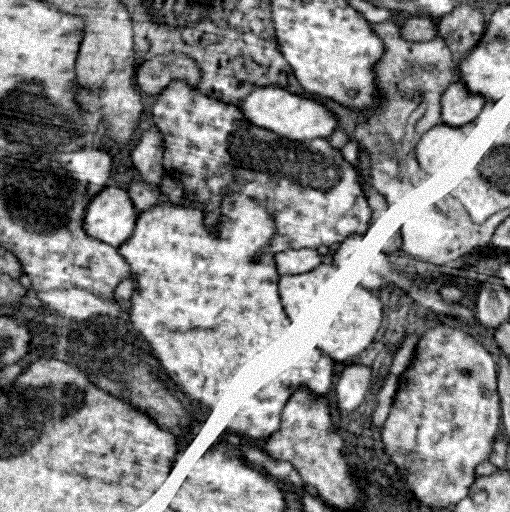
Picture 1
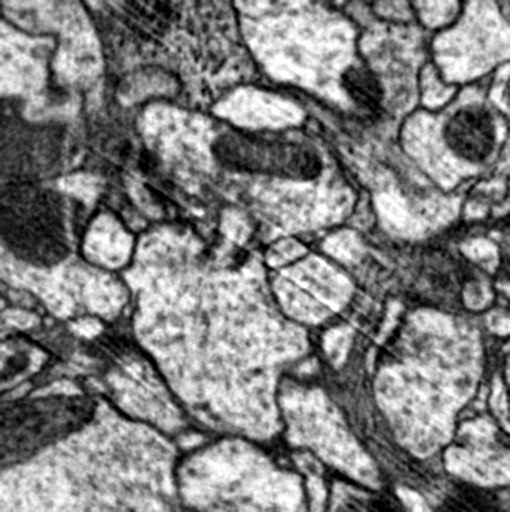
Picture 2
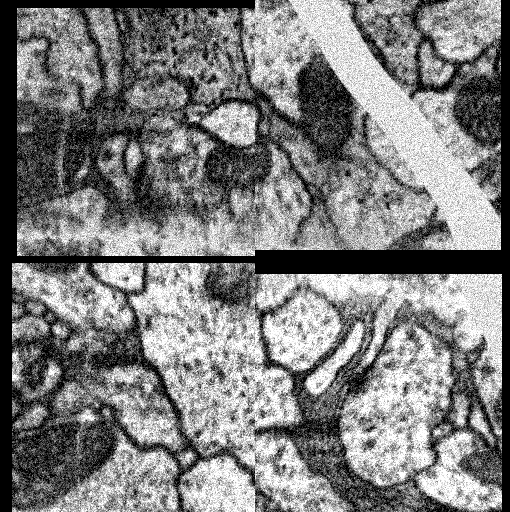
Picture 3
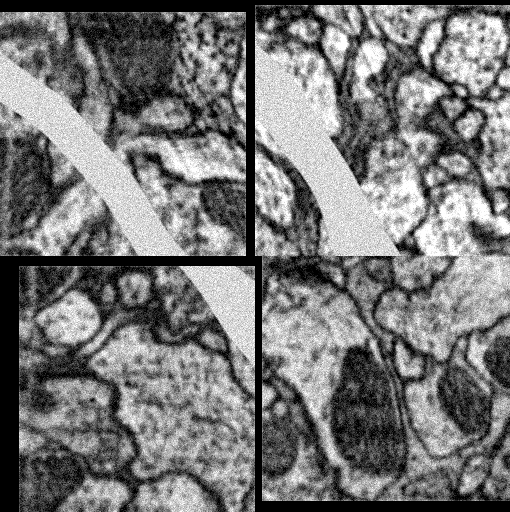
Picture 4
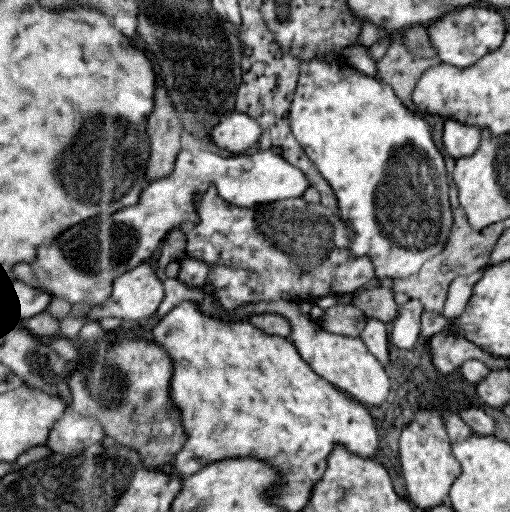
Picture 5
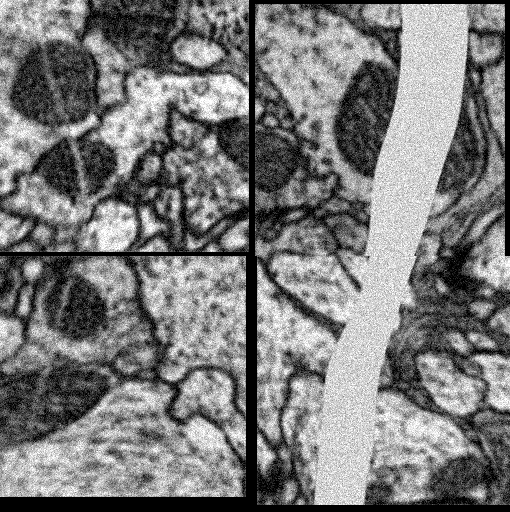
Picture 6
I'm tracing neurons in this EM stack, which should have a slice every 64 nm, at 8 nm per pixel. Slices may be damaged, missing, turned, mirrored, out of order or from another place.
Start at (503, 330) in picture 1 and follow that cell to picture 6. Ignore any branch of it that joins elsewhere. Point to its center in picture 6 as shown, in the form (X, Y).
(507, 320)

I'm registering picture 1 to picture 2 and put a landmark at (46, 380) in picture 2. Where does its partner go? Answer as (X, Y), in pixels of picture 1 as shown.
(36, 361)

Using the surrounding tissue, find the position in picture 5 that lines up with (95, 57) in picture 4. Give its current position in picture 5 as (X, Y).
(165, 67)

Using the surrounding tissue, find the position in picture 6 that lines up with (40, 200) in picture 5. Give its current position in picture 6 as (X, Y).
(1, 130)

